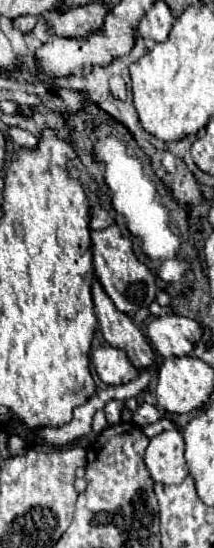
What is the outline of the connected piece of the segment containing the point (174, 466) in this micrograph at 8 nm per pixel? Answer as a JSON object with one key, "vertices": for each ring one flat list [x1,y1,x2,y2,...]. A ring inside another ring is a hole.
{"vertices":[[173,428,153,436,145,450,145,464,155,482,179,484,187,476,181,432]]}

